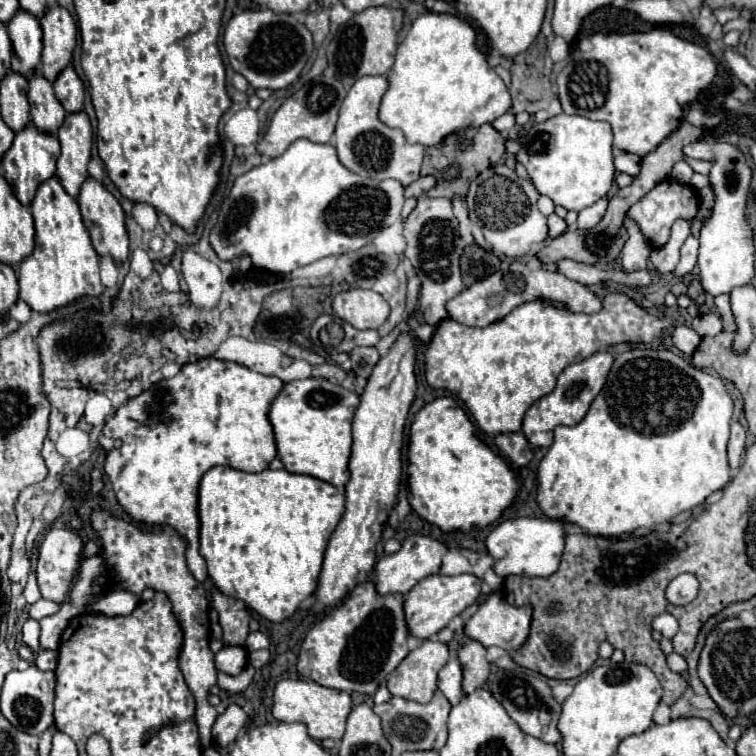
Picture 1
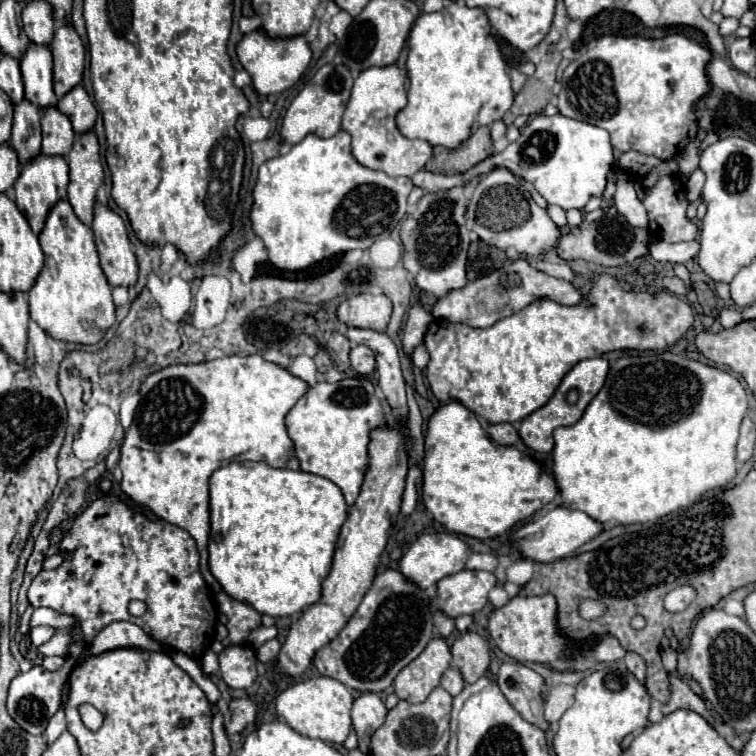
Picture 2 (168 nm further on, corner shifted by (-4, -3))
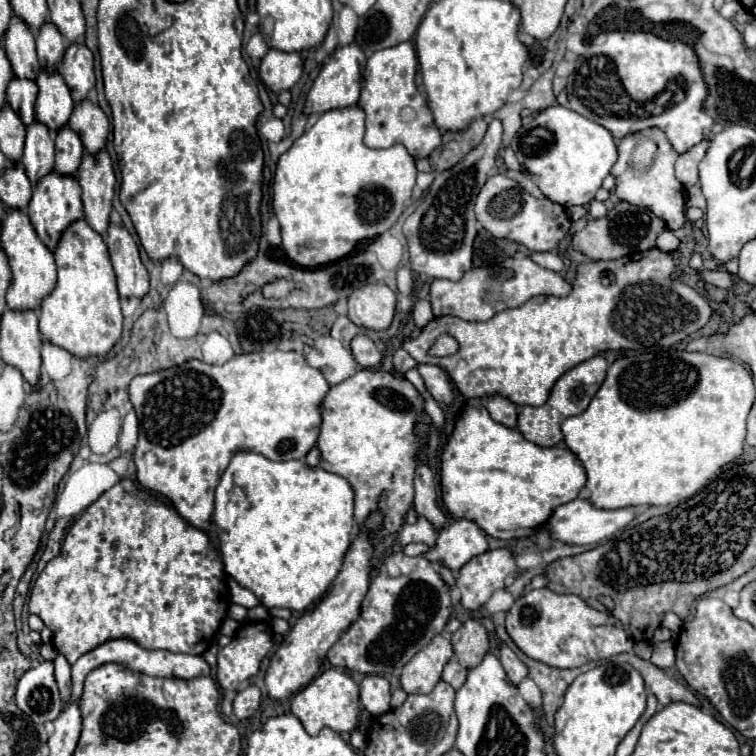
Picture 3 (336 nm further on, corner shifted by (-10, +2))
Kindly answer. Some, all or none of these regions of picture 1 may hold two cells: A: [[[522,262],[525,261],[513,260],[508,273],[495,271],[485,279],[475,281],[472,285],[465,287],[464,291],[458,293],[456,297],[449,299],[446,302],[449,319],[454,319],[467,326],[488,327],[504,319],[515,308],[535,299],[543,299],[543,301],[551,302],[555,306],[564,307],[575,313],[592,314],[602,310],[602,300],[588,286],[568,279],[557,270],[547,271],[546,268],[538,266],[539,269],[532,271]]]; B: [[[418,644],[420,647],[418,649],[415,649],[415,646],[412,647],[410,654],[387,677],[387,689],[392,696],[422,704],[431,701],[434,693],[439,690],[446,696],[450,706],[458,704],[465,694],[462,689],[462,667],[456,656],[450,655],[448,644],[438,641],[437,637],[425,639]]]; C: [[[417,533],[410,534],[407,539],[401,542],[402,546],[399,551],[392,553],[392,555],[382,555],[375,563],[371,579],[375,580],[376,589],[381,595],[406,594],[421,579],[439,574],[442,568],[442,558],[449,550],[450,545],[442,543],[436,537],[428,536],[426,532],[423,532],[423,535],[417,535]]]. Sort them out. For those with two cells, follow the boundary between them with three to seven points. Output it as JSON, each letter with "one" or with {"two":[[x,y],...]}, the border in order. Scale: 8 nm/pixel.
{"A":"one","B":{"two":[[451,656],[437,672],[437,689]]},"C":"one"}

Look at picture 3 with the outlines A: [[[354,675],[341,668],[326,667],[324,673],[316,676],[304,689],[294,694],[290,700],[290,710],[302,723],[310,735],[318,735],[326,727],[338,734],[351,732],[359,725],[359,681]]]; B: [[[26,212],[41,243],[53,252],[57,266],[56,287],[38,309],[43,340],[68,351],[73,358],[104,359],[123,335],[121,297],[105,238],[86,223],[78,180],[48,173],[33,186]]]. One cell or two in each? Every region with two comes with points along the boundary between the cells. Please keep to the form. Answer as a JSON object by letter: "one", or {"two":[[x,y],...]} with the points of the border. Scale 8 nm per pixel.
{"A":"one","B":{"two":[[84,220],[76,220],[61,235],[54,251]]}}

